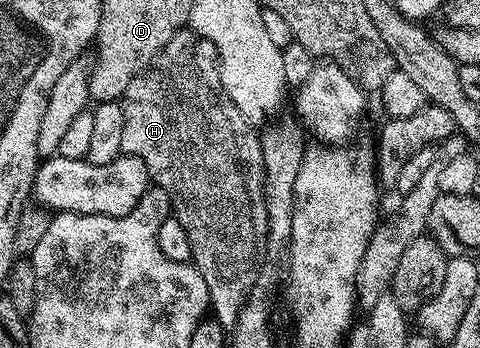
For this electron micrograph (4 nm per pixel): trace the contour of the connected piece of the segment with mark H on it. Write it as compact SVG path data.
M191 29L174 33L174 37L160 50L160 56L142 74L134 77L134 81L130 81L126 93L122 96L122 106L124 108L122 152L126 155L138 157L143 161L151 182L155 186L161 187L172 198L171 210L174 212L174 217L182 225L182 229L186 229L186 233L190 237L191 262L199 267L202 277L206 281L206 289L208 290L214 318L225 329L231 329L238 321L238 313L247 301L252 287L256 284L256 276L260 273L262 260L268 246L268 213L266 211L266 197L264 196L264 144L261 136L259 134L256 136L257 128L241 113L238 105L234 105L234 101L224 91L224 86L220 80L220 56L216 53L216 46L209 39L201 39Z

